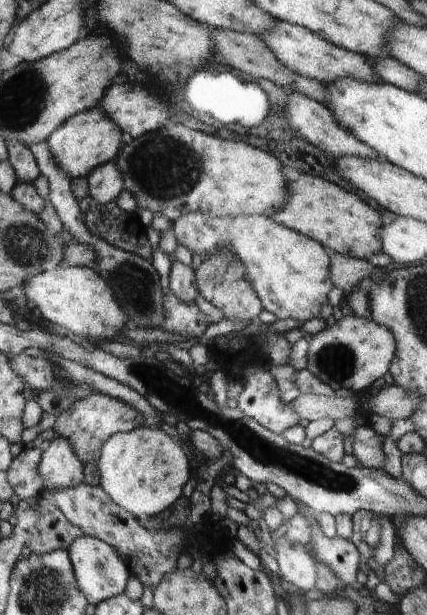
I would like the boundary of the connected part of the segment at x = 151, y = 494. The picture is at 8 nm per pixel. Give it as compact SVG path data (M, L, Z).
M139 426L130 432L119 432L104 445L97 466L100 473L100 485L107 495L123 509L132 513L137 519L151 519L163 513L181 497L183 485L189 479L189 459L183 451L183 443L169 437L161 428L155 426Z

